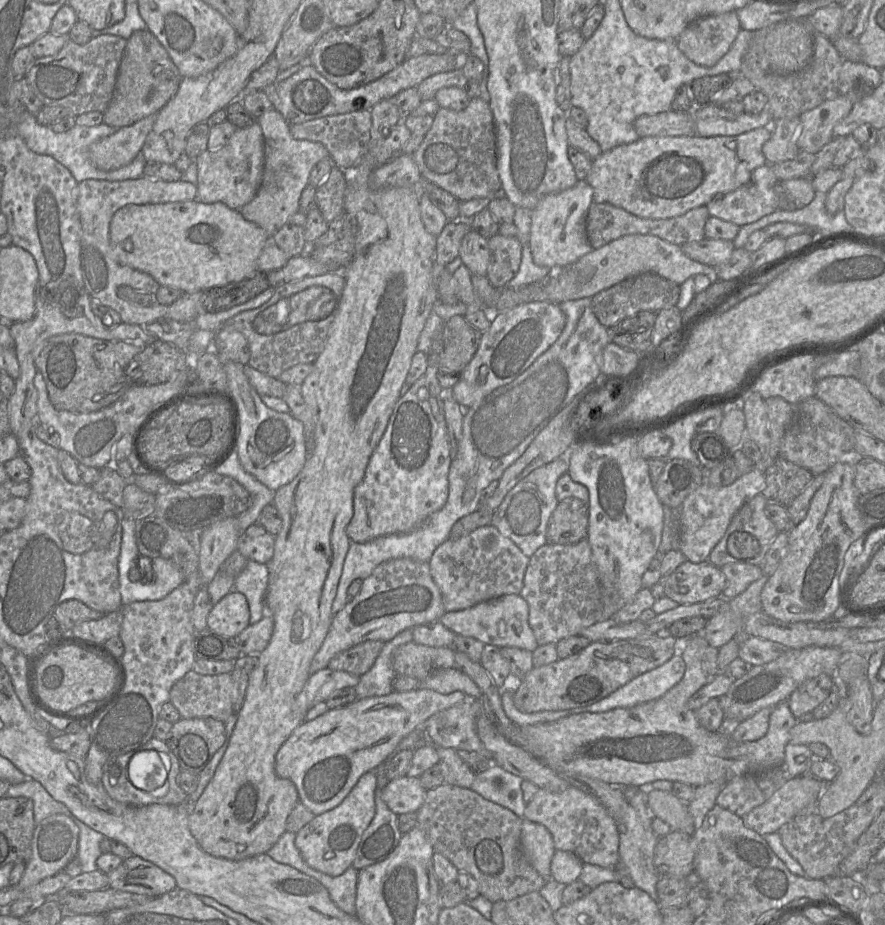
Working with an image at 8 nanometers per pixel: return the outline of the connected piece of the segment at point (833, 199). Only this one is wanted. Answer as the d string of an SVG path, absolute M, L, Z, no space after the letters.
M862 147L861 153L855 155L843 166L841 179L827 192L825 208L828 213L834 214L840 210L844 211L845 195L852 187L859 168L869 169L866 151Z

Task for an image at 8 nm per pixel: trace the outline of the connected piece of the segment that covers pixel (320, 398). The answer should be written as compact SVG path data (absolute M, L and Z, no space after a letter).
M400 122L391 129L388 136L384 139L373 140L370 138L365 154L351 170L351 174L349 174L348 186L344 197L344 212L353 218L357 227L355 253L351 262L343 270L345 287L340 299L338 313L329 328L324 349L313 363L313 371L299 386L301 394L306 404L309 406L314 419L314 439L311 444L311 449L307 449L307 459L302 470L291 482L276 490L273 498L273 504L282 518L282 529L275 537L273 558L268 564L269 579L266 592L266 612L270 614L274 620L272 637L266 649L259 654L257 666L250 673L244 702L237 714L238 718L229 741L229 746L220 761L213 778L208 783L201 797L196 803L190 806L189 829L192 836L204 852L217 858L239 861L267 853L267 851L278 841L281 835L286 832L287 818L299 801L299 795L295 784L291 780L281 778L276 774L275 756L281 745L288 739L295 728L297 728L302 722L306 721L305 716L309 709L300 708L297 704L297 697L311 675L310 665L312 659L320 649L331 626L334 615L332 612L332 603L337 592L344 560L351 544L351 540L346 534L346 528L353 517L354 489L362 481L370 457L387 428L394 406L401 396L401 389L406 383L412 358L417 352L419 336L428 317L432 313L434 305L439 302L438 294L432 279L432 269L435 261L436 237L425 229L422 222L418 189L388 187L372 190L368 185L368 179L372 172L378 167L391 161L398 153L400 153L404 145L410 139L411 134L411 131Z

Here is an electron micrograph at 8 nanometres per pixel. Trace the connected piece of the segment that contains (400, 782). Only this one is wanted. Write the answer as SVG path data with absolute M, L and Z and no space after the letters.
M407 775L388 781L381 791L381 798L396 815L417 812L422 806L427 790L423 788L420 777L410 777Z

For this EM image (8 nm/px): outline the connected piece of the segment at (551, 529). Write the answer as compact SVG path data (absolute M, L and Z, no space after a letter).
M570 499L558 502L550 517L546 541L554 545L573 545L588 535L588 505L571 509Z

